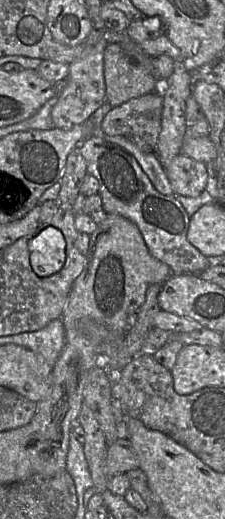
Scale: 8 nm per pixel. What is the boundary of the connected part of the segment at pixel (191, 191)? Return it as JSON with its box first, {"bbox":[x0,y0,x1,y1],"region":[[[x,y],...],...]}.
{"bbox":[166,154,208,197],"region":[[[178,154],[166,166],[166,174],[175,196],[198,197],[206,190],[208,172],[204,162]]]}

